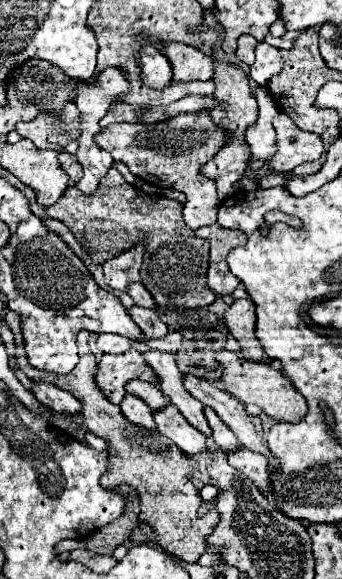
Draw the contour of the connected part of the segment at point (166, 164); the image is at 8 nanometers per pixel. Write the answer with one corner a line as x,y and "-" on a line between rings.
182,113
168,121
154,125
114,123
96,135
96,143
110,151
114,161
130,167
130,171
146,183
156,187
172,187
186,195
184,221
190,229
216,223
220,201
216,199
216,185
202,177
202,165
210,161
226,141
226,133
210,121
210,113

